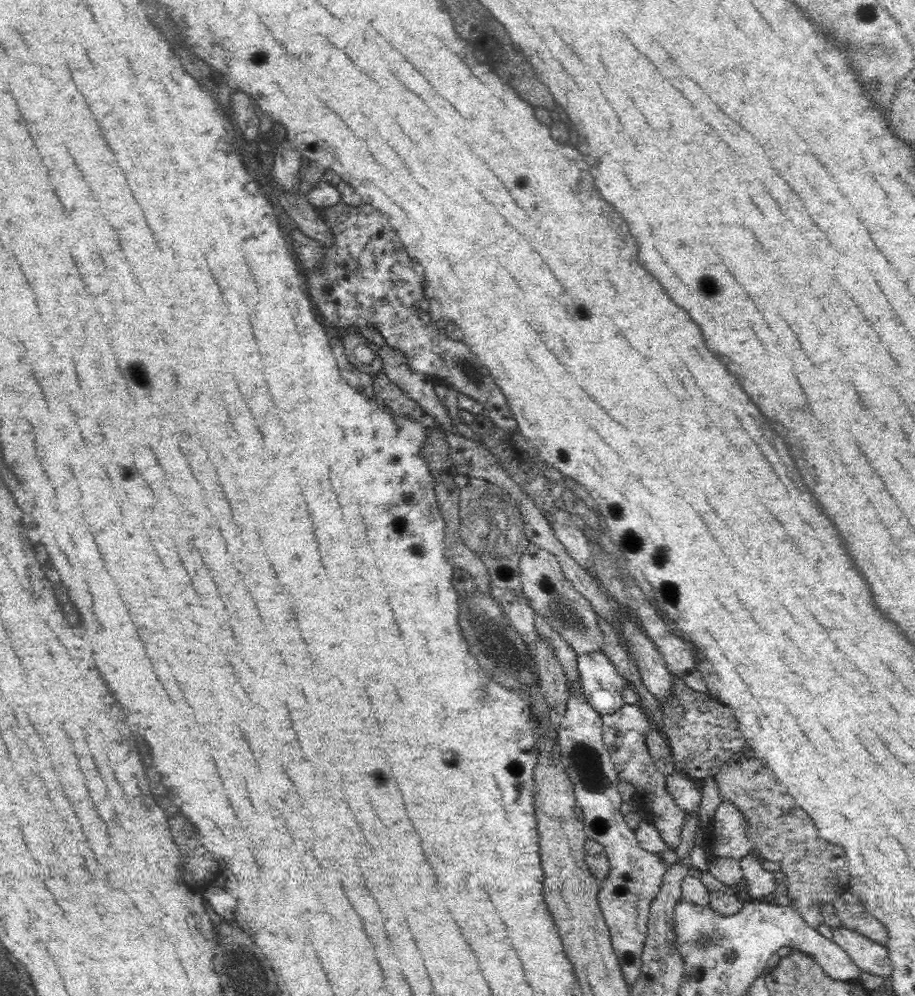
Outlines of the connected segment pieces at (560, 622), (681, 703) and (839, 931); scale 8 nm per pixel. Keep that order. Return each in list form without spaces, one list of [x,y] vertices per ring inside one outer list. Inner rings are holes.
[[[530,543],[519,560],[519,571],[523,581],[523,591],[531,607],[547,618],[550,626],[577,652],[598,652],[603,649],[604,634],[598,627],[597,612],[591,602],[586,600],[565,577],[558,559],[550,551]]]
[[[673,676],[669,698],[664,703],[657,702],[663,720],[662,732],[668,738],[676,771],[686,773],[694,780],[715,777],[725,762],[742,753],[746,747],[746,740],[732,709],[708,693],[688,688],[682,678]]]
[[[841,925],[833,928],[833,942],[843,950],[864,972],[887,977],[893,971],[887,946]]]

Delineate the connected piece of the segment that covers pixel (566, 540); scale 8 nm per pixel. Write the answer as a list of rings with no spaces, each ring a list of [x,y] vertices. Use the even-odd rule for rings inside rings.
[[[554,507],[553,510],[552,520],[549,517],[547,520],[555,537],[582,568],[590,568],[592,551],[587,535],[572,521],[566,509]]]

